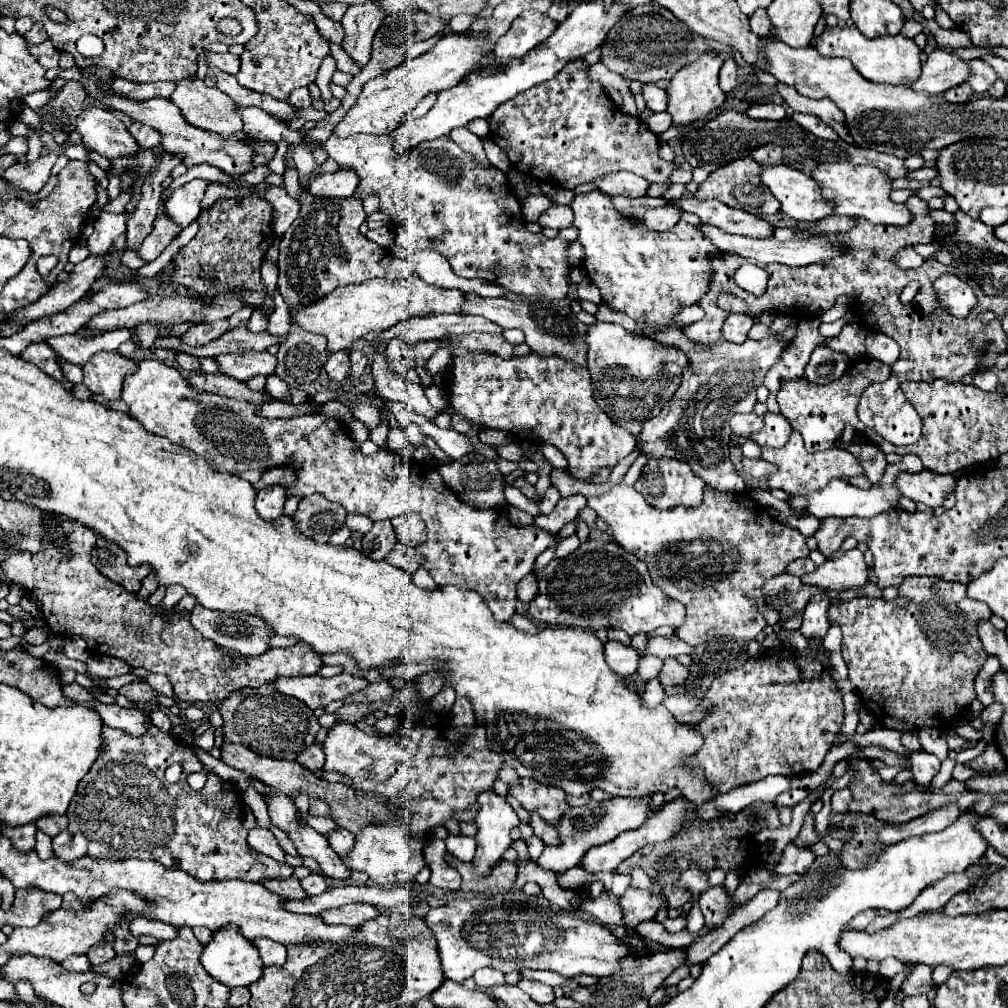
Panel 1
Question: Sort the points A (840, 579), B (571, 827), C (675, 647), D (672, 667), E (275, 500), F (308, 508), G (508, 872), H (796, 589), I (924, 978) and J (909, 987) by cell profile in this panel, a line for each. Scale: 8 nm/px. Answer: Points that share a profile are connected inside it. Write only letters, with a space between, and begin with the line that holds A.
A
B
C
D
E
F
G
H
I J

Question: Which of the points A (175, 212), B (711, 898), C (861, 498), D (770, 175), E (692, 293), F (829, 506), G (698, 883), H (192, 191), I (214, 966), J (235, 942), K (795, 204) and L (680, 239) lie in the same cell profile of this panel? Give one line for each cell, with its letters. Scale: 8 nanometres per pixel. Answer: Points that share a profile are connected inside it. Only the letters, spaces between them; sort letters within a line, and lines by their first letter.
A H
B
C F
D K
E L
G
I J

